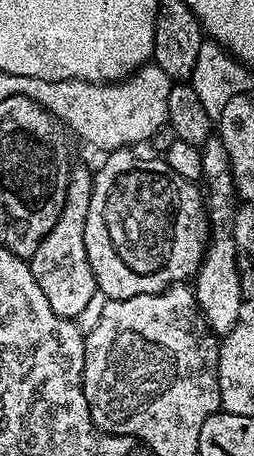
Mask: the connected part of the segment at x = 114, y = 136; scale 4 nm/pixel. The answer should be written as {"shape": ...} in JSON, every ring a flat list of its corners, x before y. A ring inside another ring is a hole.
{"shape":[[146,65,116,83,88,83,82,79,35,79,31,83,31,97,44,110,61,120,74,136,77,134,83,142,98,147,101,153,108,153,132,148,132,143,148,144,155,129,166,126,168,94,174,84,174,80,163,69]]}

